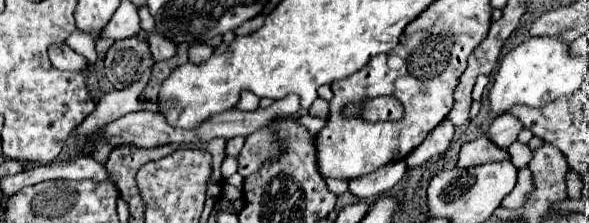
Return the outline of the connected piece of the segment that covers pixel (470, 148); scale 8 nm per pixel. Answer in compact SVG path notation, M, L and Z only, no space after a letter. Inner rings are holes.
M480 137L476 141L468 141L462 145L456 167L476 167L476 165L492 163L492 161L502 161L508 157L510 155L506 149L500 149L500 147L492 145L486 137Z

